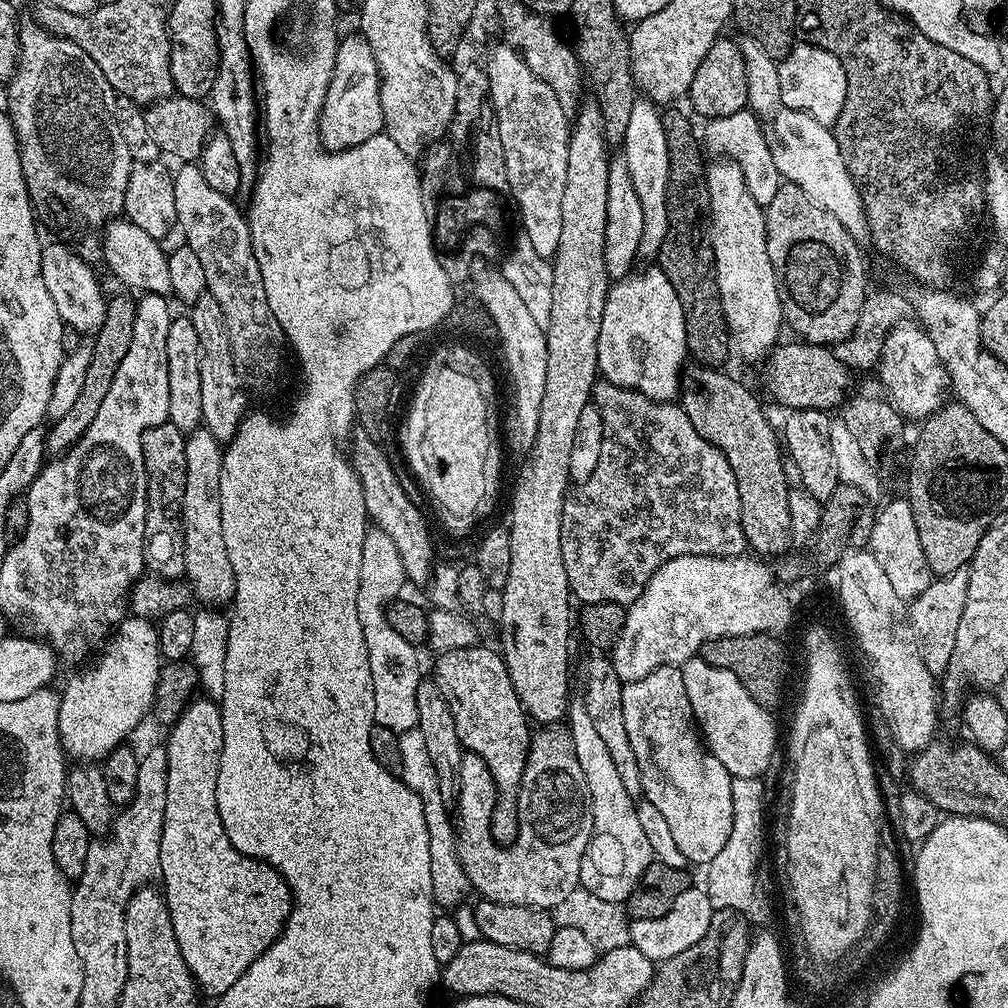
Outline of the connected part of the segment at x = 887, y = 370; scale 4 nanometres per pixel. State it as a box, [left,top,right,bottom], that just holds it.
[878,322,949,422]

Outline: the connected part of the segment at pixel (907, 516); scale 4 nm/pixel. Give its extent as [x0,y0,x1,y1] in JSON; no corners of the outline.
[867,498,934,602]

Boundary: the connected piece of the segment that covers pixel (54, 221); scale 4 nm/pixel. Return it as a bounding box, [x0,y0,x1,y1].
[6,22,134,242]

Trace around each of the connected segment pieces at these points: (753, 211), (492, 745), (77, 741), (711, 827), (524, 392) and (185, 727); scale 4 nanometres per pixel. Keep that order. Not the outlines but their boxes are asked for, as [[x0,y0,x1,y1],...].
[[704,158,785,362],[434,647,533,846],[58,614,162,762],[622,664,734,866],[480,272,548,453],[160,699,292,998]]

